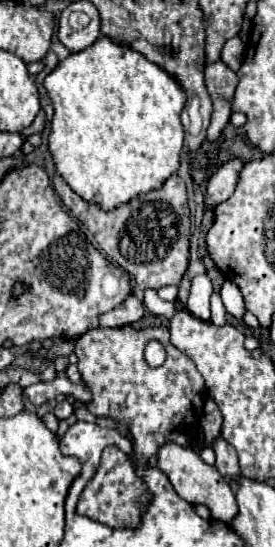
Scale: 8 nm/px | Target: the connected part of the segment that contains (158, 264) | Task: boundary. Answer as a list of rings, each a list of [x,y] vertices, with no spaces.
[[[61,176],[53,178],[53,186],[73,216],[95,236],[99,248],[107,254],[107,260],[119,264],[135,278],[137,288],[159,290],[163,286],[181,284],[189,264],[189,206],[185,182],[179,176],[171,176],[159,190],[141,194],[111,212],[103,212],[95,204],[81,200]]]

